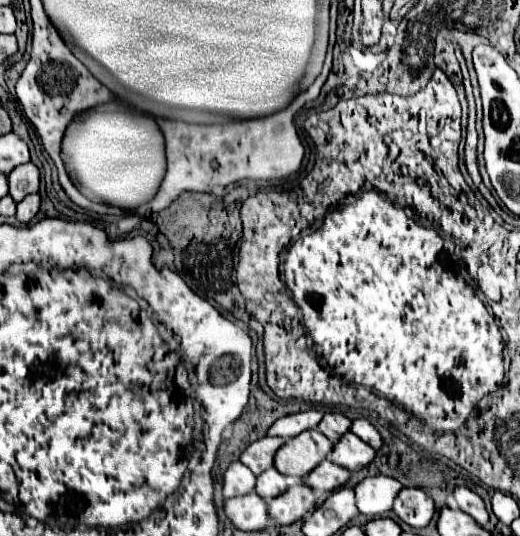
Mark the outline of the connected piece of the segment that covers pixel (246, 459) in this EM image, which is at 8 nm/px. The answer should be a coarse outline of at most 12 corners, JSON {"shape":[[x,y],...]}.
{"shape":[[258,438],[242,454],[256,476],[272,468],[280,438]]}

